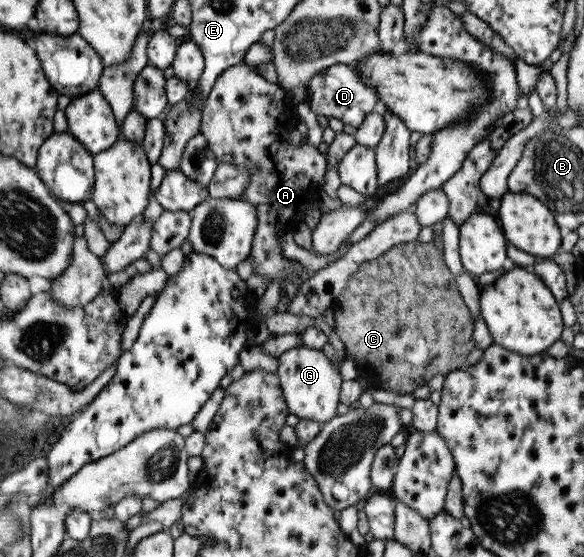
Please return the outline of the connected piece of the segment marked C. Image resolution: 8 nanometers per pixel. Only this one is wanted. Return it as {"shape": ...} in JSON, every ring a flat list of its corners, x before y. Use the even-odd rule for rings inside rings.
{"shape":[[414,240,413,242,393,245,378,257,372,258,367,262,362,262,358,266,358,269,351,273,345,290,341,293,340,297,334,301,332,306,334,314,333,331,338,335,340,342,344,344,345,356,353,361,358,371,358,379,366,381,371,389,386,389,386,391,392,391,400,395,411,393,415,387,427,385,432,377,436,375,446,376,448,373,465,366,466,356,475,347,472,340,473,317,469,314,459,295,459,290,454,280,455,275,450,273,442,256,443,252,436,250,432,242,422,243]]}

